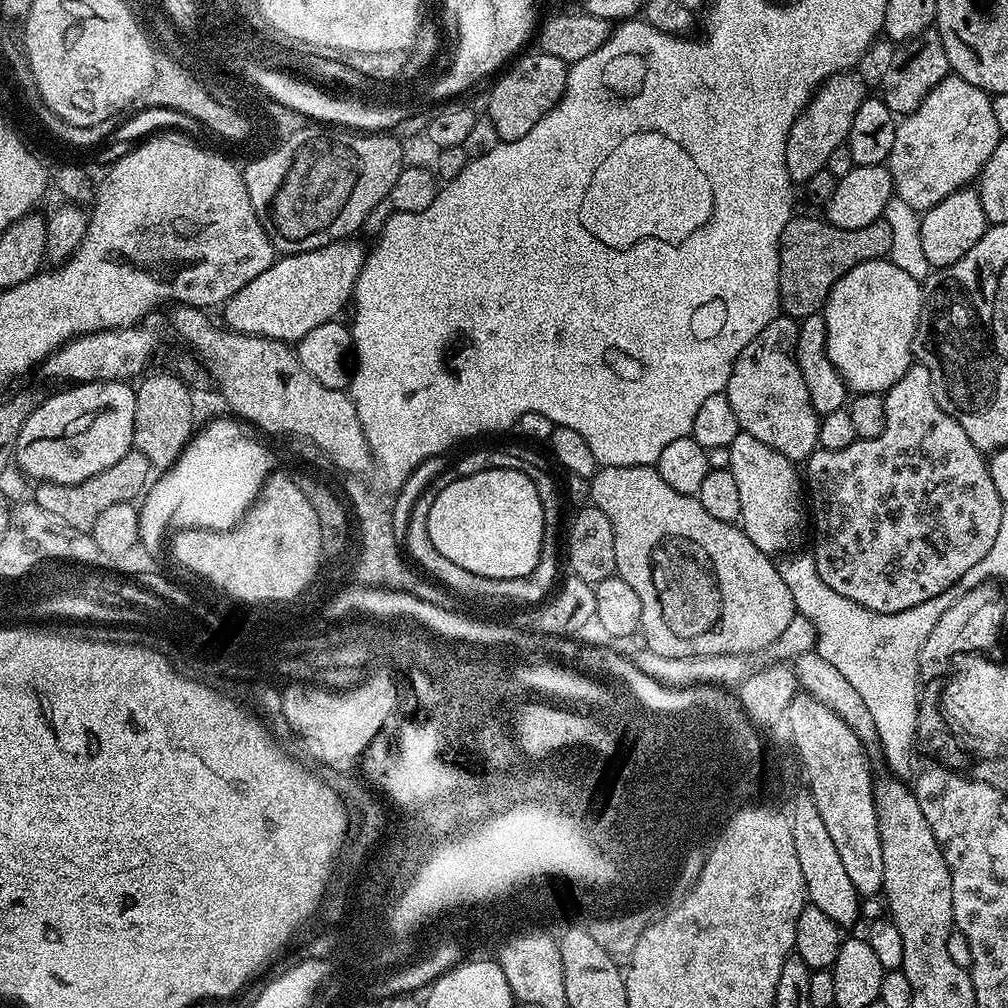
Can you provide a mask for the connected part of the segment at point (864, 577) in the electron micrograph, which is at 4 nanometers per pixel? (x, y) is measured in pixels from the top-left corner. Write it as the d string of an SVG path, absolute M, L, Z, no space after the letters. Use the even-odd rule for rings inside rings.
M918 362L912 363L906 370L906 374L902 374L902 378L898 378L898 382L894 382L894 386L883 393L883 397L886 430L882 430L878 438L856 439L853 444L842 450L820 448L813 452L806 461L806 467L808 467L806 496L810 501L810 524L812 528L816 527L816 541L810 548L810 554L816 560L816 569L822 582L826 582L830 590L838 590L842 598L850 598L864 608L869 608L871 612L894 614L902 610L910 610L910 606L918 606L942 594L942 590L954 586L954 582L958 582L958 578L970 566L981 562L994 544L1006 504L1001 500L998 490L994 490L994 482L988 473L988 460L985 453L977 450L974 442L970 442L966 430L962 430L962 426L958 426L958 422L954 422L954 418L950 418L950 414L946 414L942 406L938 406L938 398L934 398L934 386L930 382L930 370L926 370L926 366Z

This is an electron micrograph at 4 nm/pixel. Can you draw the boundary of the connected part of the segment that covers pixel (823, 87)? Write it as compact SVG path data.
M849 70L831 76L817 88L794 126L790 126L790 138L786 142L786 170L793 185L807 184L810 178L814 178L814 174L818 174L818 170L828 166L834 146L847 141L854 114L858 114L858 106L862 106L870 92L858 73L859 71Z

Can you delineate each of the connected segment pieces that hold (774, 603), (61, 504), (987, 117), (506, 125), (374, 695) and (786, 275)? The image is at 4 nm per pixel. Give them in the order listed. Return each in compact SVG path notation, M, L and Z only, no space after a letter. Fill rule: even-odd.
M610 466L601 467L591 478L591 503L606 514L614 532L614 558L616 572L638 593L642 602L642 618L640 632L644 636L643 643L658 654L666 654L666 658L690 658L691 656L713 656L714 654L738 654L748 656L752 652L763 653L790 626L790 622L798 615L796 603L790 594L790 586L782 578L777 561L764 553L751 542L744 529L736 524L727 524L719 518L710 518L710 514L702 507L702 502L695 496L678 494L662 479L655 466Z
M133 450L122 458L118 458L114 466L102 470L102 474L94 474L94 478L86 478L86 482L77 484L37 483L34 501L43 509L50 510L56 517L61 517L67 525L76 527L81 533L87 533L94 526L94 522L98 522L98 514L102 514L102 510L118 502L135 501L148 488L150 484L148 475L151 473L153 475L153 472L153 464L147 460L146 455Z
M949 74L945 80L938 82L926 98L909 116L897 123L894 150L890 150L886 167L892 174L892 187L895 195L912 207L916 213L928 212L942 198L959 188L967 188L979 177L980 171L986 166L990 154L994 154L994 146L998 146L1002 133L994 118L992 96L983 92L978 86L970 86L961 76Z
M539 50L523 56L503 73L505 76L493 86L492 93L488 96L486 114L490 122L494 122L494 130L498 130L501 142L526 138L526 134L538 126L540 119L558 103L566 90L569 65L562 58L554 58L554 54Z
M380 672L377 676L369 675L355 687L345 691L332 691L331 688L317 686L315 683L291 682L285 687L285 694L278 699L278 712L284 715L290 731L296 735L298 743L304 747L304 752L312 760L317 760L317 765L334 767L343 770L357 763L361 753L378 734L388 718L397 711L397 696L393 693L393 673Z
M793 215L786 222L780 239L780 306L785 316L803 318L817 315L828 300L830 290L856 264L867 260L882 260L891 250L891 232L883 218L870 222L870 226L858 226L858 230L842 230L829 224L827 219L815 220L812 216Z

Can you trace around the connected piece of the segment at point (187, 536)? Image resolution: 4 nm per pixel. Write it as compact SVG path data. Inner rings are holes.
M273 474L265 481L245 515L232 528L224 531L202 528L177 531L170 540L172 556L176 559L173 561L189 574L197 572L202 579L221 588L225 597L232 592L236 592L236 596L253 598L292 596L292 592L308 584L308 576L312 576L312 568L316 568L316 548L320 548L320 540L316 540L316 518L313 507L300 491L297 481L288 474Z

